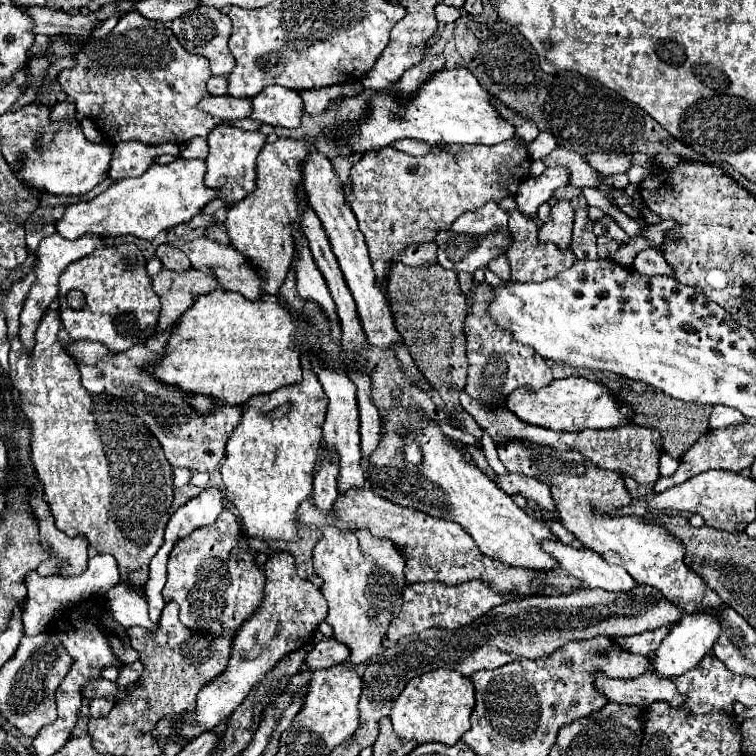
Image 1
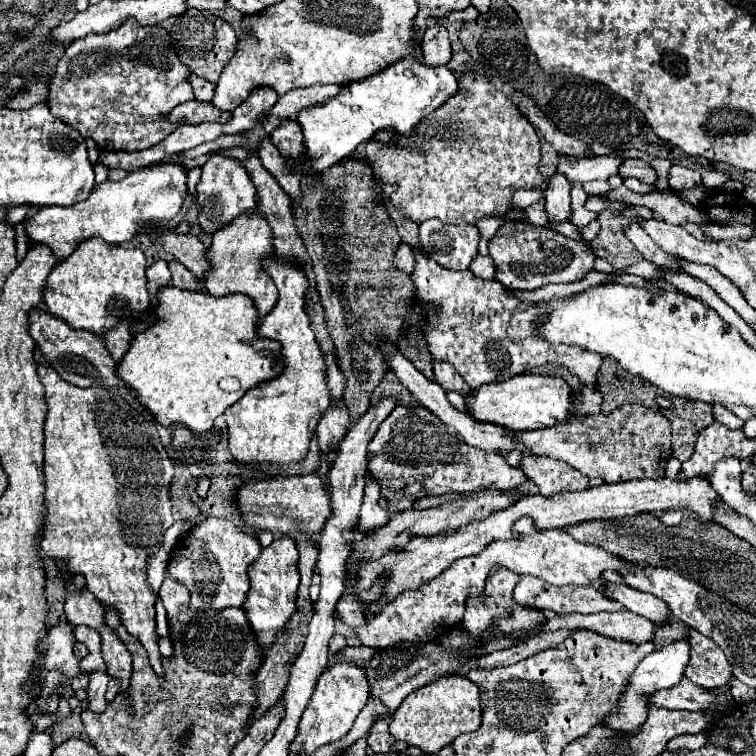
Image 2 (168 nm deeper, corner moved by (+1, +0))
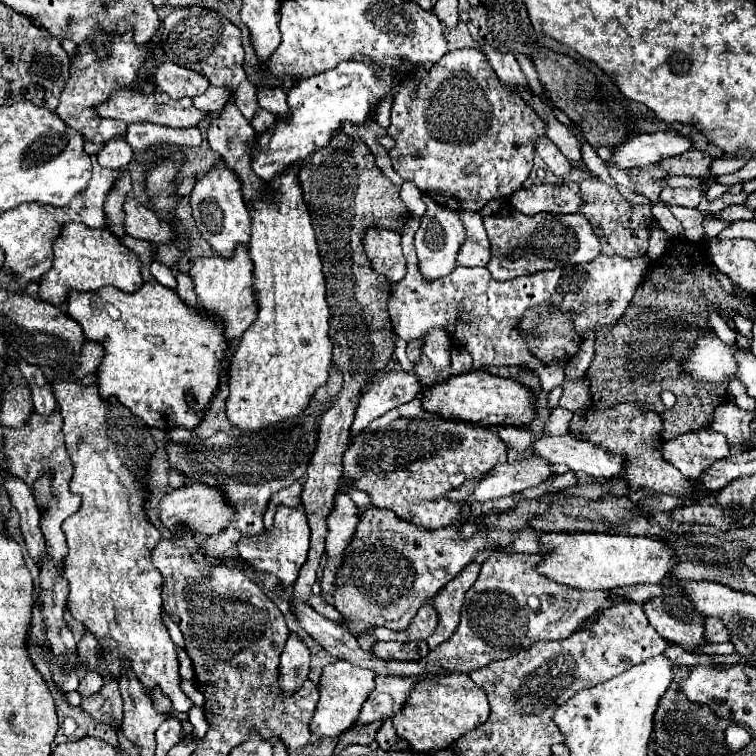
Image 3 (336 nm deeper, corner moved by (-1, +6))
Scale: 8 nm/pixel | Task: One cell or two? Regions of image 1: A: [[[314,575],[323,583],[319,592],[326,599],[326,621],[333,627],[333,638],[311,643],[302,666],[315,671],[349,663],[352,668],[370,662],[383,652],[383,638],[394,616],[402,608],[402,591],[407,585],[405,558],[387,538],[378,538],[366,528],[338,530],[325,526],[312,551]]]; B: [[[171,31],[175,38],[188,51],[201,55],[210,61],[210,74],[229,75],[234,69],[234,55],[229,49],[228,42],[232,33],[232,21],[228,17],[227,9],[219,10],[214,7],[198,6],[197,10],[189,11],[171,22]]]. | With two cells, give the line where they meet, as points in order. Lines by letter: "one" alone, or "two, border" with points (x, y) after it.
A: two, border (333, 638), (342, 642), (348, 648), (348, 662)
B: one

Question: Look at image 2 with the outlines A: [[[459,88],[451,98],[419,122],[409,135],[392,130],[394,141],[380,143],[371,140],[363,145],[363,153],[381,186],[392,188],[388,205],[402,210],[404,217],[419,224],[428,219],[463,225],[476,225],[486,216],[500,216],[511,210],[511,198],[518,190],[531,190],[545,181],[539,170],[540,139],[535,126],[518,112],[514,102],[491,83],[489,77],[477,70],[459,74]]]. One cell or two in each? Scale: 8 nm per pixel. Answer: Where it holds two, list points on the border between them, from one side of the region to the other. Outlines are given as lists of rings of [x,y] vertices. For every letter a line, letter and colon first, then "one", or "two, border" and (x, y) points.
A: one

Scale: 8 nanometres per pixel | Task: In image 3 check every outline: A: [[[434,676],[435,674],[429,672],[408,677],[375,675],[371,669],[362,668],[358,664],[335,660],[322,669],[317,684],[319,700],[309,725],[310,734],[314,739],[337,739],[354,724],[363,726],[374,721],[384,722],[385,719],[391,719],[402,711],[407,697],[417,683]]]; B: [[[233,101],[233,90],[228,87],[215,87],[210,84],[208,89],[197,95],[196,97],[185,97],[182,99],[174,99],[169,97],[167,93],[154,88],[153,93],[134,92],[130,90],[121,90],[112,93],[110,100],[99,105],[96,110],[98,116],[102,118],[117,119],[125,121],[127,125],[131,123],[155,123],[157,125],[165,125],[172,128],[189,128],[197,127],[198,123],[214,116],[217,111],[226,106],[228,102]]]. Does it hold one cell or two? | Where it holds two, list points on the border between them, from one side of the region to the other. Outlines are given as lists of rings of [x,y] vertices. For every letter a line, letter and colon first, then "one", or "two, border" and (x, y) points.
A: two, border (375, 675), (373, 688), (363, 702), (355, 723)
B: two, border (193, 98), (192, 101), (198, 108), (211, 115)

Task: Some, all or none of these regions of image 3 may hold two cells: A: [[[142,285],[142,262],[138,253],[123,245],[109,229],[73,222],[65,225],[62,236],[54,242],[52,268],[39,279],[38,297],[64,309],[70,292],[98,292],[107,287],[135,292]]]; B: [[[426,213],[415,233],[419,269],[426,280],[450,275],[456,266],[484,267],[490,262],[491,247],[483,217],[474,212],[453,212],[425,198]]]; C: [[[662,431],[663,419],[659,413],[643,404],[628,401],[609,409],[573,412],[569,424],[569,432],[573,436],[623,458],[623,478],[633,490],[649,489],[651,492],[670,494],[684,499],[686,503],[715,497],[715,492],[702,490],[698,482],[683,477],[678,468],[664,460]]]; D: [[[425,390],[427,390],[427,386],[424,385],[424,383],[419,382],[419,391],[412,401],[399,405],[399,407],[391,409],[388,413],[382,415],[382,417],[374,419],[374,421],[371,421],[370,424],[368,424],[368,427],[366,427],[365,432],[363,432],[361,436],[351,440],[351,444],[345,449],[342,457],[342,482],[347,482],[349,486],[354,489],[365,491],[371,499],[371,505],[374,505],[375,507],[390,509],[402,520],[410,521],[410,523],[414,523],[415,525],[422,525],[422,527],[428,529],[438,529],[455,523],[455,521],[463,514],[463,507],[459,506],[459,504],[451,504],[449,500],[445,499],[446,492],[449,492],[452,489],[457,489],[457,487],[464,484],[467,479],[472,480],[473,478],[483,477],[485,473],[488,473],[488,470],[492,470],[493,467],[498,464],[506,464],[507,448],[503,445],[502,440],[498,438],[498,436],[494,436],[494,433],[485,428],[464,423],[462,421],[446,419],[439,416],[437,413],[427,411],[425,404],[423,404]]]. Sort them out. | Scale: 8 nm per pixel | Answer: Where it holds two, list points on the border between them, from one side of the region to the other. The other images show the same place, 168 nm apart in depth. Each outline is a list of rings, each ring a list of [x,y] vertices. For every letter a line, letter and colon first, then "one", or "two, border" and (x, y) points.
A: one
B: two, border (457, 212), (466, 232), (465, 241), (456, 256), (457, 265)
C: one
D: one

